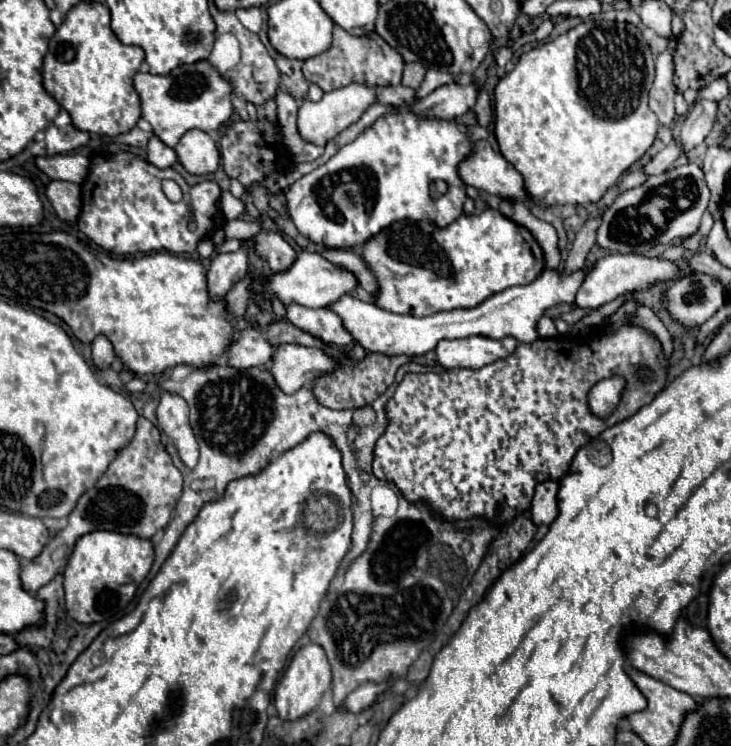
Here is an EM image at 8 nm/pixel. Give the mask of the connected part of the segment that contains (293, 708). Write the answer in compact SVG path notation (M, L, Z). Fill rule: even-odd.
M304 645L292 659L292 663L288 665L282 681L278 683L276 687L276 693L274 693L274 707L278 711L278 717L284 719L284 721L294 721L294 719L300 719L304 715L308 715L312 709L318 707L320 699L322 699L322 693L330 687L330 681L332 681L332 675L330 675L330 663L326 659L326 653L320 645Z

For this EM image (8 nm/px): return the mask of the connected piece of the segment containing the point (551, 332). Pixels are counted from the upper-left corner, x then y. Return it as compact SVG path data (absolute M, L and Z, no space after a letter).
M542 315L542 317L538 319L538 335L540 335L542 339L550 339L550 337L556 337L556 335L558 335L558 331L556 331L556 327L554 327L554 321L552 321L548 315Z

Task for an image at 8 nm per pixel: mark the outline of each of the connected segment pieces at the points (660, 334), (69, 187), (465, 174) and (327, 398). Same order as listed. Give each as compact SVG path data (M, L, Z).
M642 305L631 318L634 325L648 329L657 337L662 343L664 355L670 357L674 349L672 337L654 311Z
M52 181L46 187L46 195L62 221L74 223L80 215L80 185L70 181Z
M488 141L474 143L474 155L460 163L460 177L466 185L500 199L530 201L524 189L524 177L502 155L494 153Z
M370 353L360 363L344 361L342 369L338 369L334 373L328 373L328 375L324 375L324 377L314 381L314 385L312 385L314 387L314 395L318 397L318 401L322 405L326 405L330 409L358 409L358 407L370 405L376 397L380 397L394 383L396 369L400 365L410 363L410 361L412 361L410 355L388 357L388 355L382 355L382 353Z

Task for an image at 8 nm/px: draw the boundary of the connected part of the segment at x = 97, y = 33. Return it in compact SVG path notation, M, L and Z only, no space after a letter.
M80 1L74 9L70 9L70 13L50 39L50 49L44 57L44 89L60 103L62 109L70 113L72 125L76 129L114 137L128 133L142 117L140 97L132 85L132 77L138 73L142 61L144 51L140 47L120 43L120 39L110 29L110 9L104 3Z

